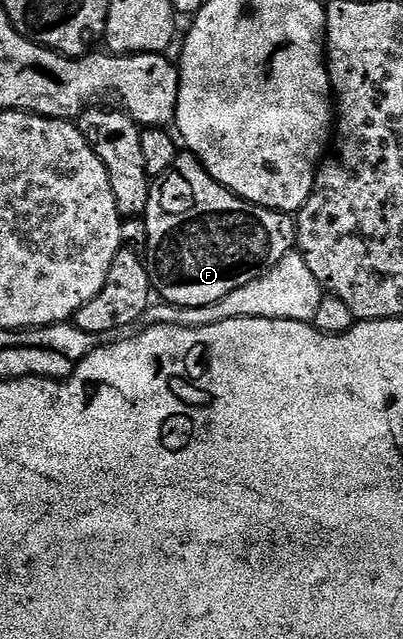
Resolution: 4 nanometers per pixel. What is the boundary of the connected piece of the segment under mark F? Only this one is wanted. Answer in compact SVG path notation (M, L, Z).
M180 155L173 163L173 167L169 167L169 171L165 171L165 175L154 178L151 182L151 194L149 195L149 207L145 214L147 222L147 230L149 231L149 243L145 260L148 269L151 270L151 283L156 294L159 293L164 302L168 305L180 305L181 307L205 307L209 303L217 303L217 299L225 299L225 295L237 291L237 287L245 287L245 283L253 283L253 279L257 279L261 275L265 275L274 267L275 262L279 261L289 252L296 248L295 231L297 221L294 216L286 213L278 213L272 209L266 209L260 205L249 203L245 199L241 199L235 193L231 193L221 183L217 183L211 178L205 170L203 164L195 157L190 155Z

